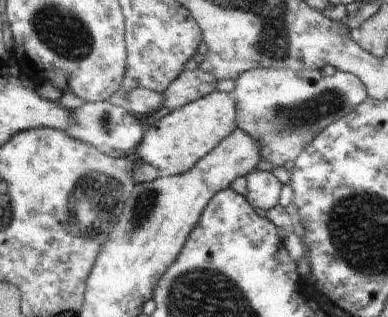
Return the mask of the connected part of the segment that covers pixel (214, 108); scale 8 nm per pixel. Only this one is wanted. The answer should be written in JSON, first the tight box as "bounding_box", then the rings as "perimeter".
{"bounding_box":[136,92,236,175],"perimeter":[[[211,92],[156,120],[145,132],[136,150],[144,162],[163,170],[164,174],[181,175],[216,148],[235,129],[236,105],[232,92]]]}

